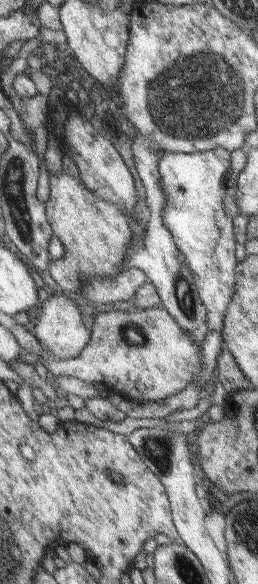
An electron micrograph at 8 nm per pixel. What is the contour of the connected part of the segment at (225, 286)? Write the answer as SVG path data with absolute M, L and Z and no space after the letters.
M222 147L201 153L163 150L157 164L165 196L162 220L193 274L199 299L205 308L208 334L212 330L222 332L226 304L234 294L232 222L226 218L220 206L224 192L222 178L230 168L230 159L229 151Z

